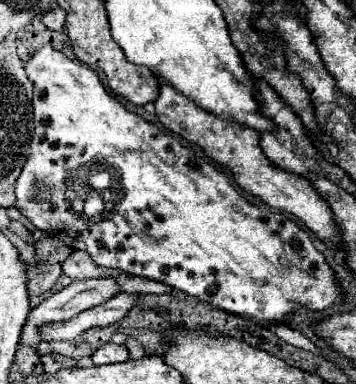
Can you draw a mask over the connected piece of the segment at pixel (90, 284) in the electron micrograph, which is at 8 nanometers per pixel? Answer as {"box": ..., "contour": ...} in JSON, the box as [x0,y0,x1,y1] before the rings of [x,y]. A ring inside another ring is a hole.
{"box":[20,279,120,349],"contour":[[[86,279],[86,281],[72,281],[68,287],[64,287],[62,291],[54,293],[54,295],[48,297],[48,299],[44,299],[38,307],[34,307],[34,309],[30,311],[28,321],[26,321],[24,329],[22,329],[22,339],[20,339],[20,343],[38,349],[38,345],[40,345],[40,341],[42,341],[40,335],[38,335],[38,327],[40,327],[40,325],[52,323],[52,321],[64,321],[64,319],[70,319],[70,317],[78,315],[80,311],[84,311],[84,309],[96,307],[96,305],[108,301],[108,297],[114,297],[118,291],[120,291],[120,285],[118,285],[118,281],[114,281],[114,279]]]}

